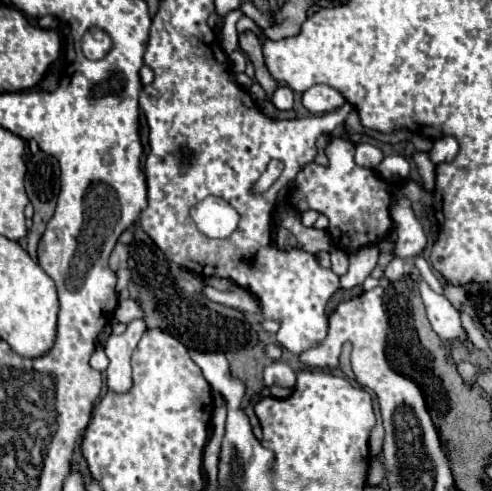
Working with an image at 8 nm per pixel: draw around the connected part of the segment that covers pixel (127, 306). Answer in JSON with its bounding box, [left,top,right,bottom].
[114,299,144,323]

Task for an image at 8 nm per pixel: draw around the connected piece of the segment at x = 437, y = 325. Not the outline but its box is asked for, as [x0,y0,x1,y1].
[410,265,466,341]

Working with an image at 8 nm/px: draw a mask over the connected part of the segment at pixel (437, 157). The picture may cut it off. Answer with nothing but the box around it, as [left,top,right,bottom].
[428,137,458,165]

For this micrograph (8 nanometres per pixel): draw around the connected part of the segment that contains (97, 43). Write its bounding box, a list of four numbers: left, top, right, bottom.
[82,27,112,61]

